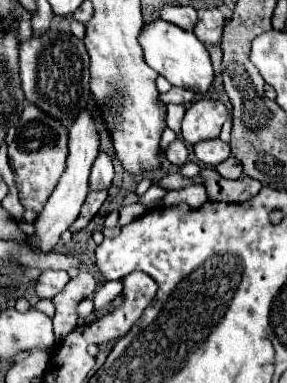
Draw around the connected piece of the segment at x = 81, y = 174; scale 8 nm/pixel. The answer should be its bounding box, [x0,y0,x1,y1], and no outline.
[28,109,100,253]

